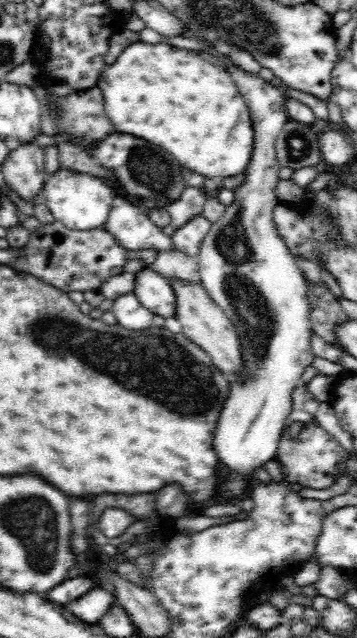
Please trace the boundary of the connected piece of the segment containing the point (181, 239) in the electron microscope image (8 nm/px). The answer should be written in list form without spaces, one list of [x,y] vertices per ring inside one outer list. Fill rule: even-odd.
[[[204,217],[188,221],[184,227],[180,227],[178,231],[172,233],[172,241],[176,245],[176,251],[182,251],[182,253],[190,255],[192,259],[196,259],[200,253],[202,241],[210,233],[210,229],[212,229],[212,223]]]

